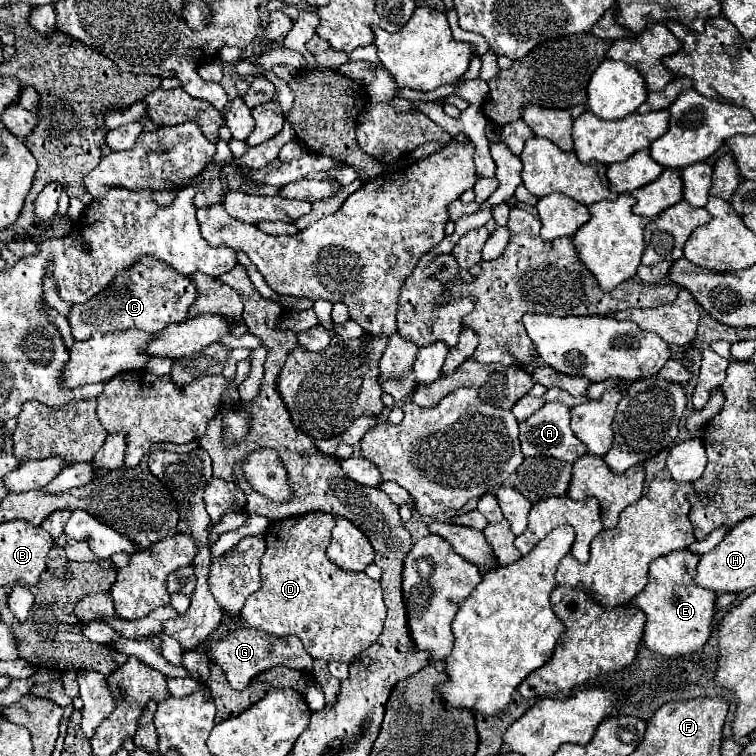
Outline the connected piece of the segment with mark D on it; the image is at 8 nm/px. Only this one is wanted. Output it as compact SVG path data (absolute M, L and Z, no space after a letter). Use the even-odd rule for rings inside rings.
M308 512L286 520L272 522L266 532L266 552L260 560L262 588L248 596L244 608L238 614L236 626L264 630L274 636L298 636L312 658L352 662L352 658L374 644L382 632L386 606L382 600L382 588L378 580L368 578L364 572L348 572L332 564L326 556L326 548L331 542L331 532L336 524L336 516L328 512Z

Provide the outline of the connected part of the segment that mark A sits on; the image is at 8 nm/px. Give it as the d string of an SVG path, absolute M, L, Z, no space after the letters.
M560 402L544 404L528 420L520 422L520 444L522 444L522 454L526 458L544 454L544 456L552 456L552 458L558 458L564 462L574 462L578 456L582 456L586 452L584 444L570 430L570 408Z

